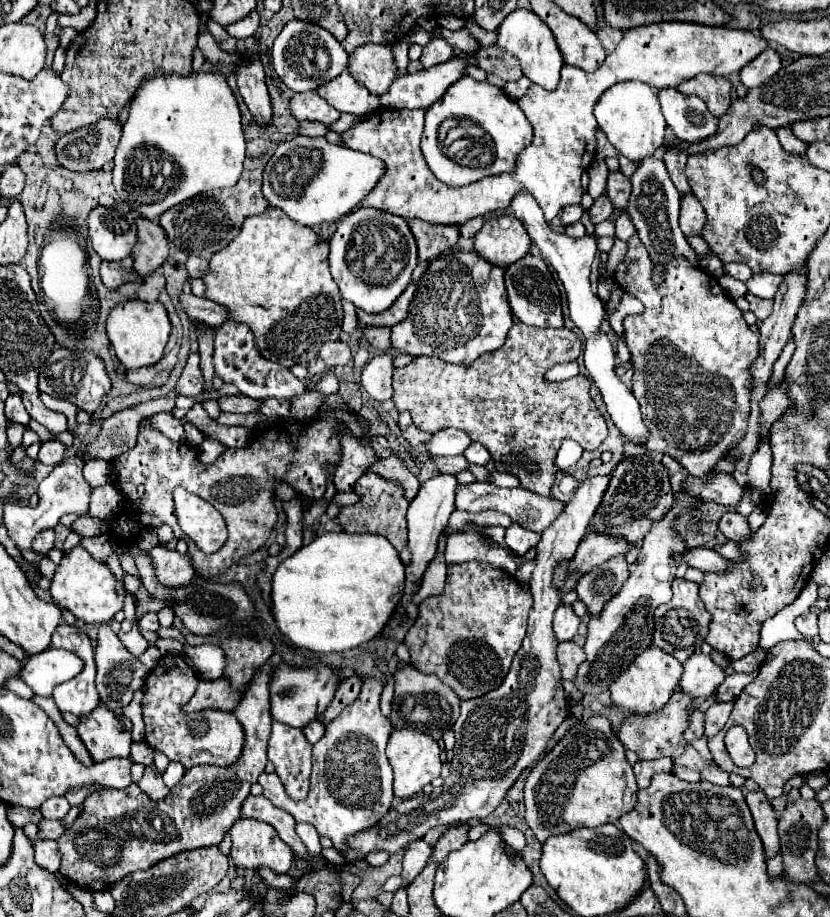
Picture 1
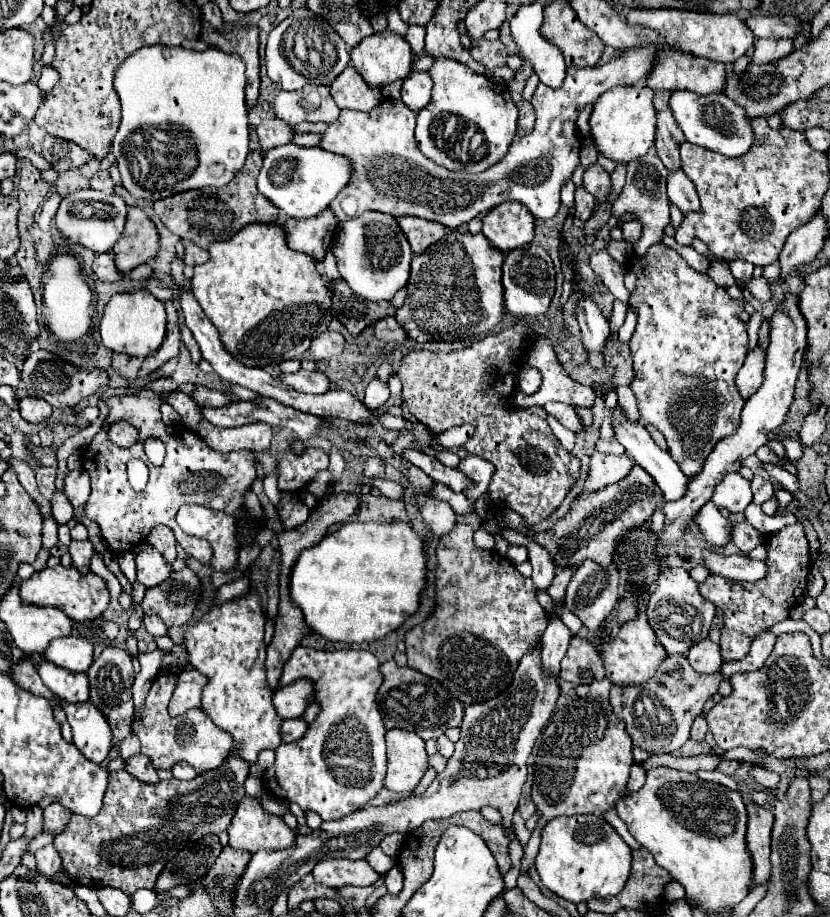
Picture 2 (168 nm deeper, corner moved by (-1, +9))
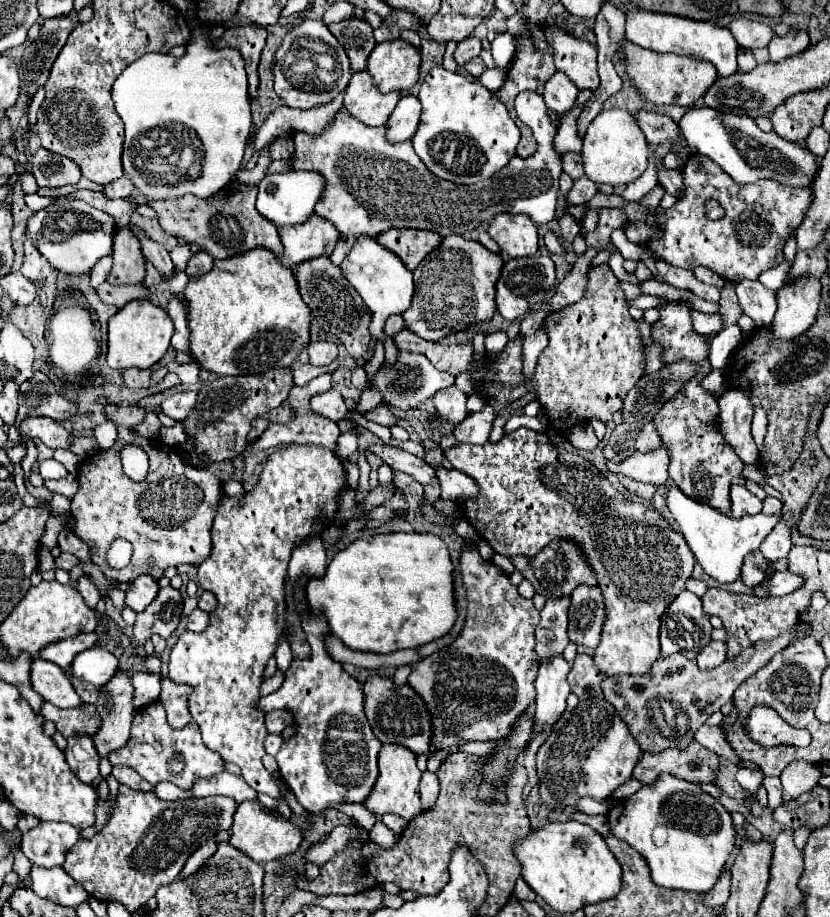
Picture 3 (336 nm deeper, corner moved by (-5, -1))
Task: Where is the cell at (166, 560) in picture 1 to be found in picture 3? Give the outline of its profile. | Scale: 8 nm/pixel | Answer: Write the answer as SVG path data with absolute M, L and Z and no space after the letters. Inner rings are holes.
M136 578L126 590L126 606L134 612L142 612L158 594L160 586L152 578Z

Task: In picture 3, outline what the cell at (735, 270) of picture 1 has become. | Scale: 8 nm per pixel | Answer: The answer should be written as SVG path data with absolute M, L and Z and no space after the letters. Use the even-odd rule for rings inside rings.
M742 280L736 286L738 304L744 314L748 314L756 326L768 326L772 324L772 318L776 314L776 292L768 290L758 280Z

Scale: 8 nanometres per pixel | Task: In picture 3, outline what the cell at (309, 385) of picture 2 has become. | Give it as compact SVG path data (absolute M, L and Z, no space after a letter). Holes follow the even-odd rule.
M328 390L326 394L318 394L318 398L312 398L310 402L312 402L314 410L318 410L318 414L322 414L334 422L344 420L348 414L346 404L336 390Z

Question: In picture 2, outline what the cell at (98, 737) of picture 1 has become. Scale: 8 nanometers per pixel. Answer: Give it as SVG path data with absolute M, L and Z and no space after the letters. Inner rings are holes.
M58 698L56 706L66 710L68 724L72 726L74 734L74 746L94 762L106 760L112 750L112 728L104 712L90 700L82 704L70 704Z

